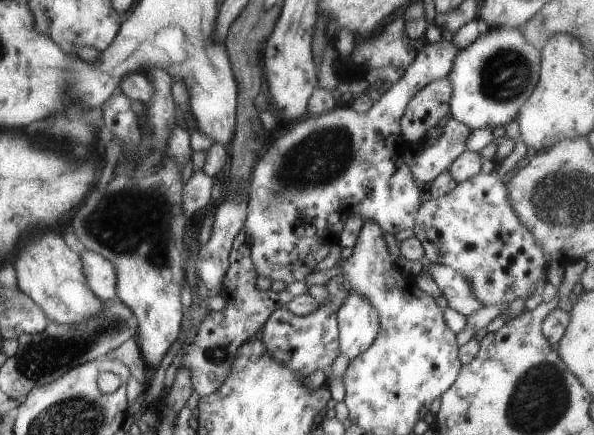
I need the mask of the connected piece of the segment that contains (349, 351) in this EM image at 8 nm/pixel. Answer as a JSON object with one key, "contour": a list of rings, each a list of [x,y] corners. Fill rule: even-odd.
{"contour":[[[350,292],[343,305],[337,310],[340,354],[346,355],[350,361],[361,355],[379,333],[380,317],[375,306],[366,297]]]}

